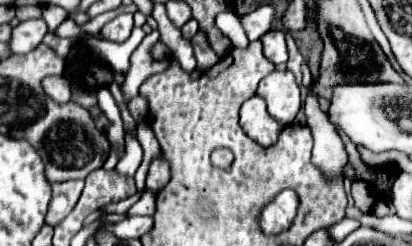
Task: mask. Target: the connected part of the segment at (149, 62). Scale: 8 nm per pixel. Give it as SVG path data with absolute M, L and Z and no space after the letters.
M153 31L133 51L133 55L131 55L131 67L125 73L125 81L121 85L121 93L125 97L125 103L129 103L135 95L139 95L139 87L141 87L141 83L145 79L149 79L153 73L160 73L169 67L170 60L157 61L151 55L151 49L153 49L153 45L157 41L159 41L159 31Z

